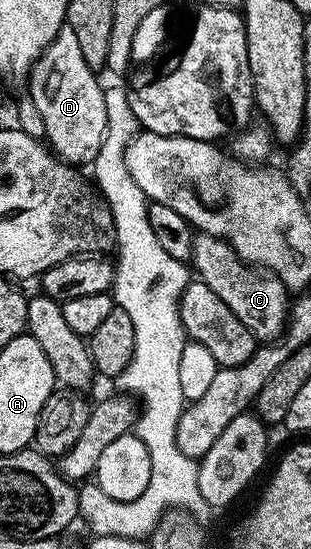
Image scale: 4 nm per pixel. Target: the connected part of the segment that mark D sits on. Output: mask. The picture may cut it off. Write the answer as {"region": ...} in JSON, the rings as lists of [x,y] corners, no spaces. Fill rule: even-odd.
{"region":[[[63,26],[52,38],[52,42],[40,54],[40,58],[30,67],[28,83],[30,92],[28,99],[36,106],[36,114],[44,121],[46,131],[44,140],[55,156],[66,161],[71,166],[93,165],[96,154],[100,154],[100,146],[104,142],[104,130],[108,126],[108,113],[104,111],[104,94],[106,88],[98,81],[99,73],[84,62],[80,55],[80,42],[71,28]]]}

